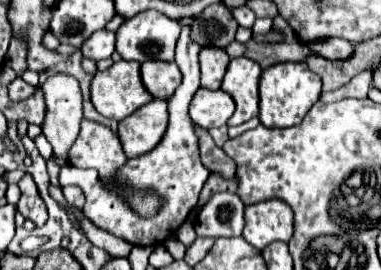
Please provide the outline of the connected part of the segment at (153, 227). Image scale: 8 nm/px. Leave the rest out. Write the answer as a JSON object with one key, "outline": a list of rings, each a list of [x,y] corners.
{"outline":[[[190,26],[182,28],[182,34],[178,38],[176,44],[176,64],[184,76],[182,84],[176,88],[176,92],[168,98],[168,130],[164,134],[164,138],[160,140],[160,144],[150,150],[144,156],[132,158],[128,160],[118,176],[126,186],[134,186],[134,188],[154,188],[158,190],[158,194],[164,198],[164,206],[162,210],[154,216],[154,218],[138,218],[126,204],[124,200],[110,192],[104,190],[100,186],[98,180],[98,171],[95,169],[80,169],[74,166],[62,166],[58,172],[58,182],[64,188],[66,184],[74,184],[78,188],[82,188],[84,196],[86,196],[86,204],[82,208],[84,216],[96,226],[102,228],[126,242],[130,242],[132,246],[156,246],[162,244],[166,238],[170,238],[188,218],[188,214],[194,210],[196,202],[198,202],[198,194],[204,186],[204,182],[208,180],[210,172],[206,170],[206,166],[200,162],[200,150],[198,150],[198,136],[194,130],[194,124],[188,116],[188,104],[192,100],[192,96],[196,94],[196,90],[200,88],[200,64],[198,64],[198,52],[200,46],[194,44],[190,40]]]}

